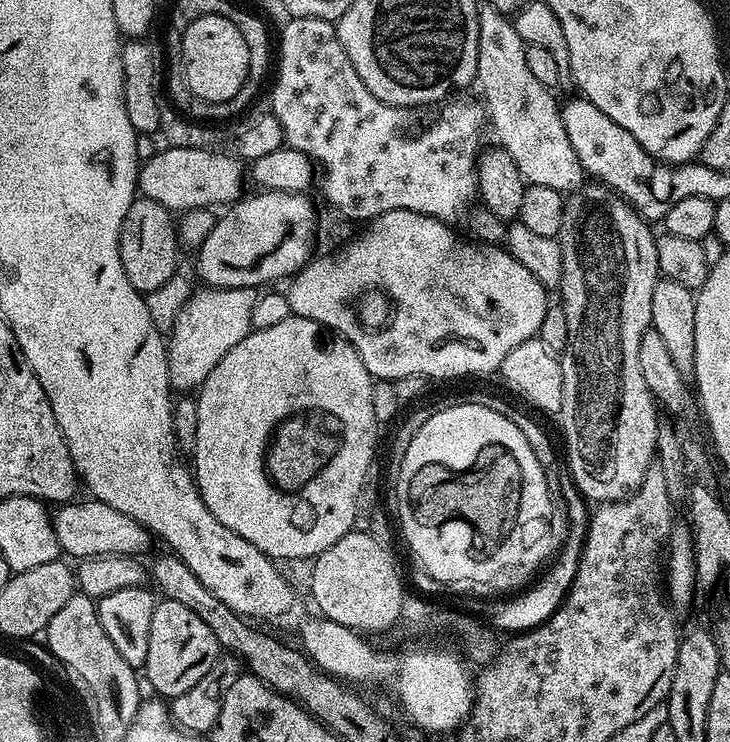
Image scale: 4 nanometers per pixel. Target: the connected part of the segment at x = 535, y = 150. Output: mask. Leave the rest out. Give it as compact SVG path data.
M490 2L481 3L478 8L478 66L475 83L480 84L479 95L490 121L491 131L493 128L500 139L497 140L499 147L508 152L528 184L550 186L561 194L571 194L585 183L584 167L578 162L578 154L574 154L574 146L570 146L570 138L566 138L566 130L560 117L561 105L558 100L556 104L552 97L553 89L534 78L534 74L526 66L526 45L518 34L515 23Z

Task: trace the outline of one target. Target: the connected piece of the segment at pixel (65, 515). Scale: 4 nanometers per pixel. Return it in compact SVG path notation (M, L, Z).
M87 499L81 504L61 503L61 508L51 513L52 529L60 543L60 551L65 557L76 556L77 561L102 554L126 554L140 558L143 557L143 552L154 544L152 533L143 528L137 520L122 514L122 510L114 510L114 506L103 504L101 500Z

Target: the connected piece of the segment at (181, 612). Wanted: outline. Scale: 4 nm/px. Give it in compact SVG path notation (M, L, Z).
M161 599L154 610L154 618L150 618L150 650L146 650L146 662L143 675L148 675L157 697L171 698L178 694L186 694L194 682L202 679L215 666L222 655L218 638L214 638L214 630L189 610L182 602Z

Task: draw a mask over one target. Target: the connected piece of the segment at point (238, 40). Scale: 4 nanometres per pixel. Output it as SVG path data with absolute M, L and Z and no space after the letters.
M218 14L196 16L183 25L184 37L180 40L180 52L184 55L182 69L189 90L208 103L226 102L241 90L248 77L250 50L242 30L230 18Z

